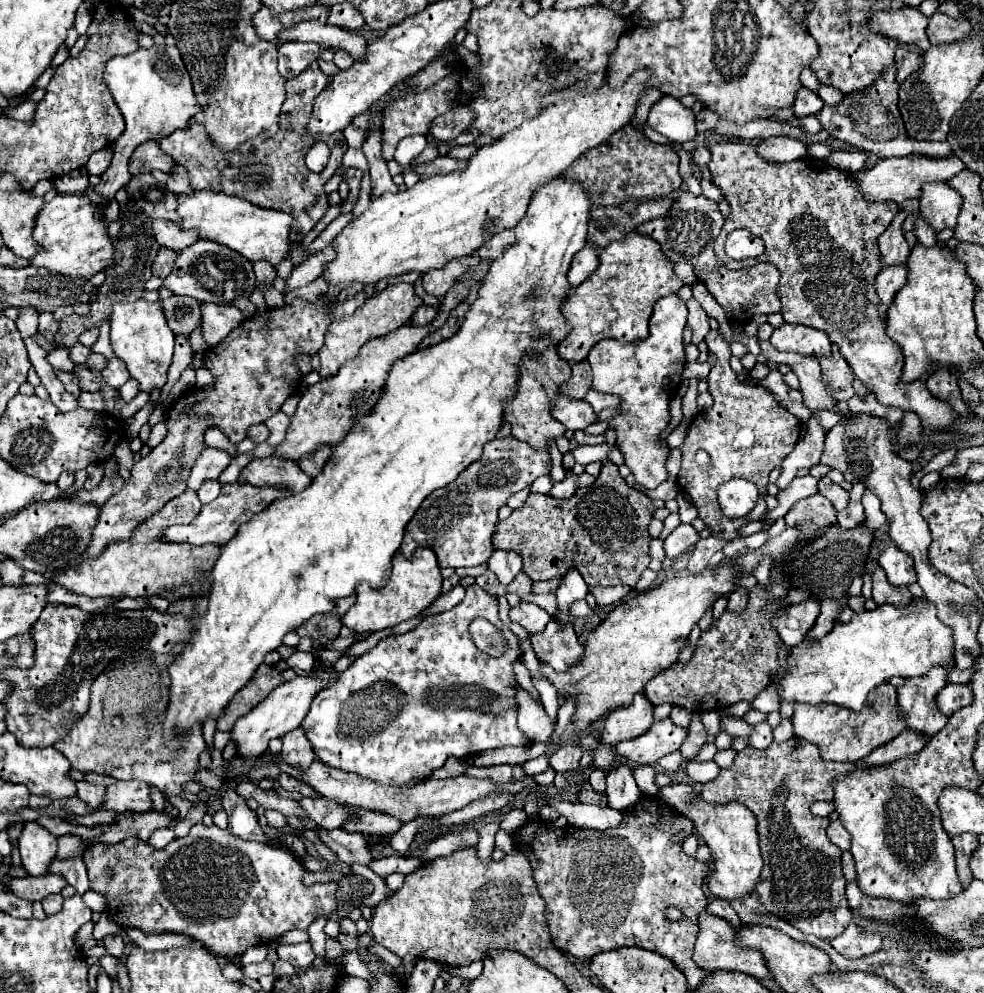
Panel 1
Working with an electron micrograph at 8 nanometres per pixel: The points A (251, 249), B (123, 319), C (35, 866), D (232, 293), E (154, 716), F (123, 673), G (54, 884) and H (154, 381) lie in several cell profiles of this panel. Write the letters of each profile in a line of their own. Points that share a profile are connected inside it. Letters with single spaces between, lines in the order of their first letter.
A
B H
C
D
E F
G

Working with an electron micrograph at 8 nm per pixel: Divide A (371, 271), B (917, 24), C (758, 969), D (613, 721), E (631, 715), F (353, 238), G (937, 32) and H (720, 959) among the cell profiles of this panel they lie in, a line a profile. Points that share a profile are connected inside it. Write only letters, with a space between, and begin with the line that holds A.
A F
B
C H
D E
G

